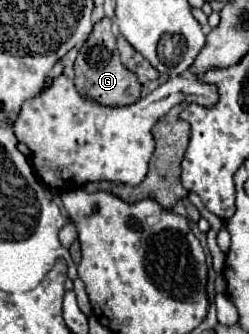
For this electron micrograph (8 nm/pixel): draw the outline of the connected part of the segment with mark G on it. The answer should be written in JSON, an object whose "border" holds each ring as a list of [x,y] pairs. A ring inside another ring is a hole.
{"border":[[[104,17],[94,25],[94,31],[86,39],[84,47],[78,53],[76,65],[76,89],[82,97],[94,99],[100,105],[132,105],[142,97],[142,85],[130,69],[120,63],[120,53],[116,47],[116,35],[112,33],[112,21]]]}

